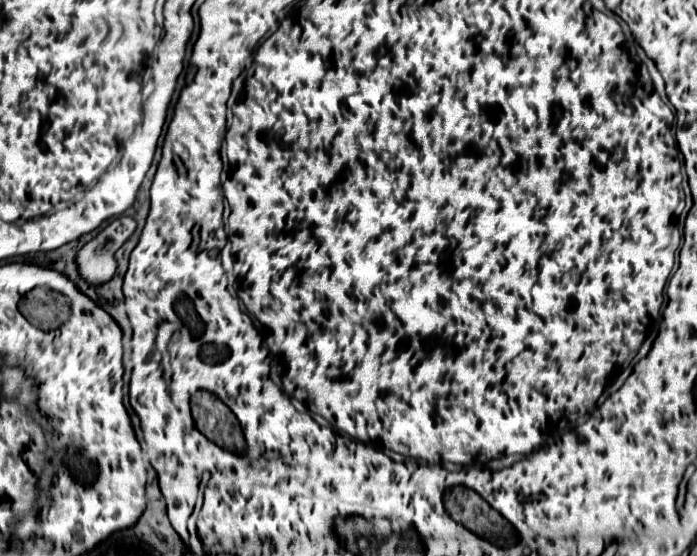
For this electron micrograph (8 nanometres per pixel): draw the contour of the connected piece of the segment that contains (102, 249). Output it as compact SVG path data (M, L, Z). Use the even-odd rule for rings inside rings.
M119 216L113 222L109 222L109 226L103 228L89 244L85 244L81 252L75 254L77 270L79 274L85 274L85 282L99 284L113 278L117 270L115 250L131 238L135 228L135 218Z

